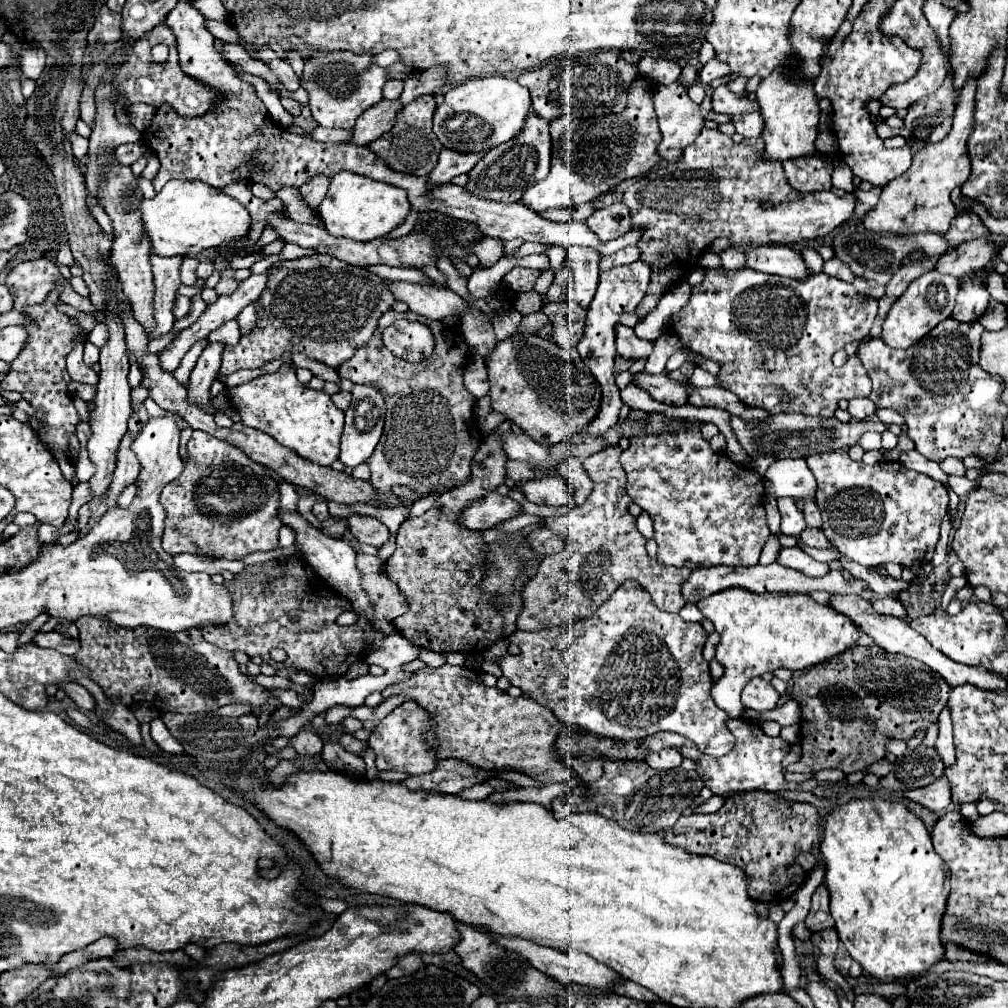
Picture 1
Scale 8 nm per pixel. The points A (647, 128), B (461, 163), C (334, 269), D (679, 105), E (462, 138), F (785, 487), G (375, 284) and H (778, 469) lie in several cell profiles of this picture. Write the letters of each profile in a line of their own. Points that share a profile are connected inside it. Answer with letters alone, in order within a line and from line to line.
A
B
C G
D
E
F H

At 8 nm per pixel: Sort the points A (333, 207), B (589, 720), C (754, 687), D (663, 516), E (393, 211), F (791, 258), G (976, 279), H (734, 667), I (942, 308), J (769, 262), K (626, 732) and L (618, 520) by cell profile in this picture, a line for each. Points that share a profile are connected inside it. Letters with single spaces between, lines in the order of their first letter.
A E
B K
C
D
F J
G
H
I
L

